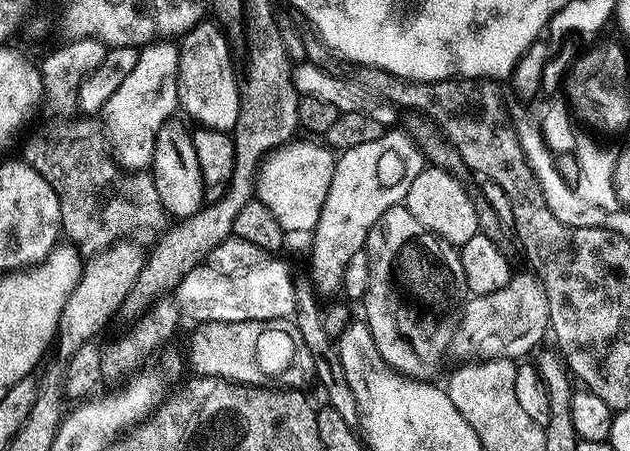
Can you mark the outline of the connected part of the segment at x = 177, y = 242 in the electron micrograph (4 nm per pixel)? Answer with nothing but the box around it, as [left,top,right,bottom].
[120,74,300,324]

